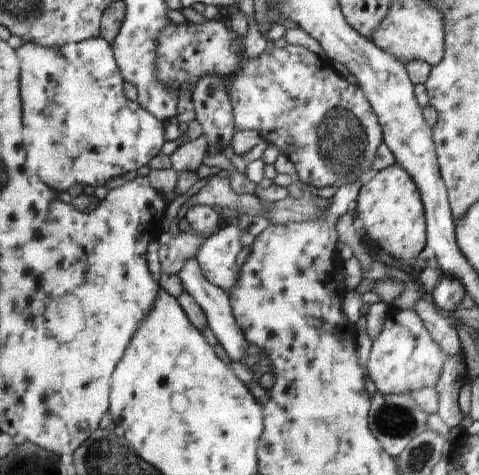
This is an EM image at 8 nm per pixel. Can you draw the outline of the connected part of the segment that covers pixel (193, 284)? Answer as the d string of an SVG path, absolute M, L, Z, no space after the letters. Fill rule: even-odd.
M194 257L185 260L177 275L181 280L184 290L196 301L196 304L200 306L202 312L206 315L207 325L214 332L217 342L222 344L222 348L227 352L230 360L239 361L244 358L246 356L244 348L247 347L248 342L234 318L228 293L219 286L210 284L209 280L206 280L198 261Z

